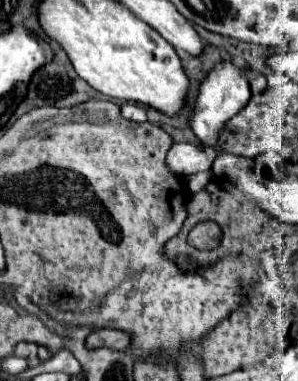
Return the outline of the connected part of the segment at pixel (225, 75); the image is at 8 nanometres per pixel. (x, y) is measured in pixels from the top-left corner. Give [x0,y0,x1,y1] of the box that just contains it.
[191,64,251,148]

